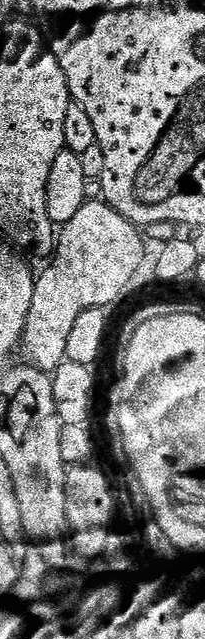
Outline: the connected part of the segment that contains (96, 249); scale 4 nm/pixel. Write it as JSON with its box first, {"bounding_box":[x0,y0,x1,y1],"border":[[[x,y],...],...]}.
{"bounding_box":[21,199,145,374],"border":[[[90,199],[60,229],[57,236],[55,255],[48,261],[45,273],[36,277],[31,298],[31,310],[27,314],[25,333],[21,336],[24,359],[40,372],[53,374],[60,364],[64,363],[67,354],[67,338],[78,321],[79,314],[92,308],[108,309],[108,304],[113,304],[125,292],[125,287],[137,276],[141,263],[145,260],[145,244],[141,241],[142,229],[119,214],[110,204],[100,199]]]}

